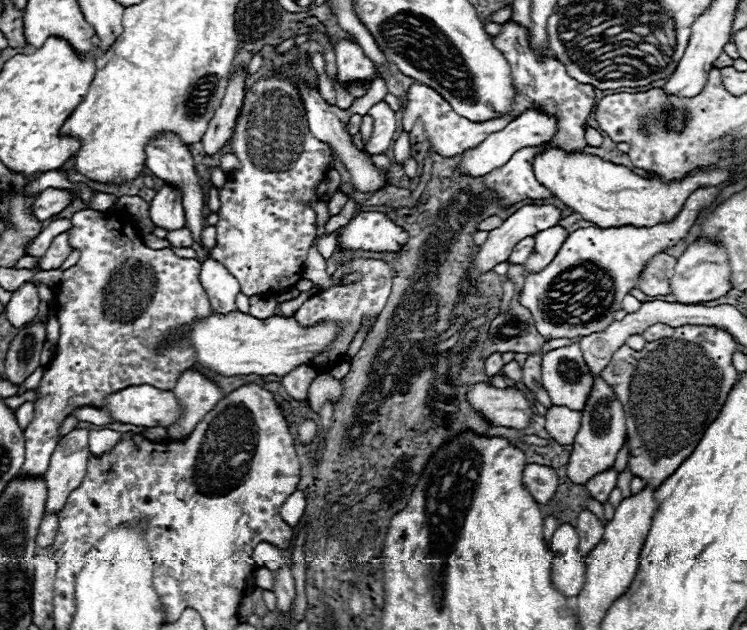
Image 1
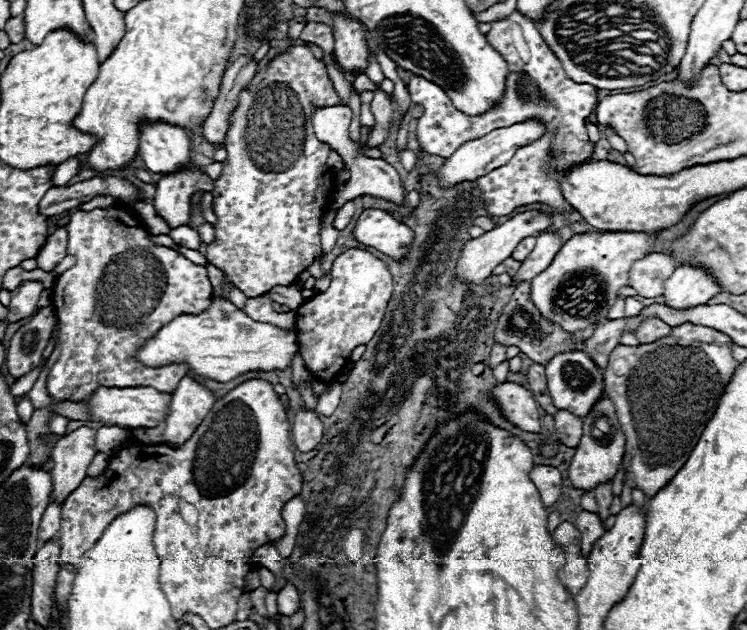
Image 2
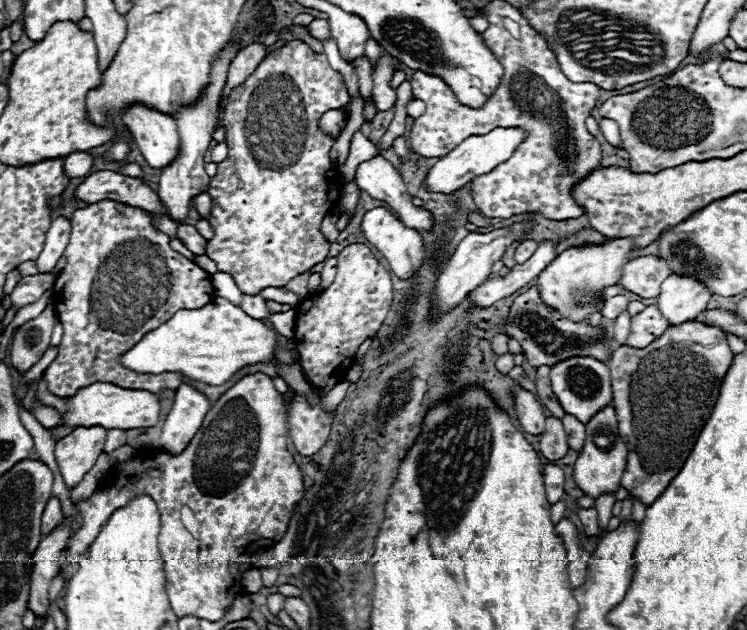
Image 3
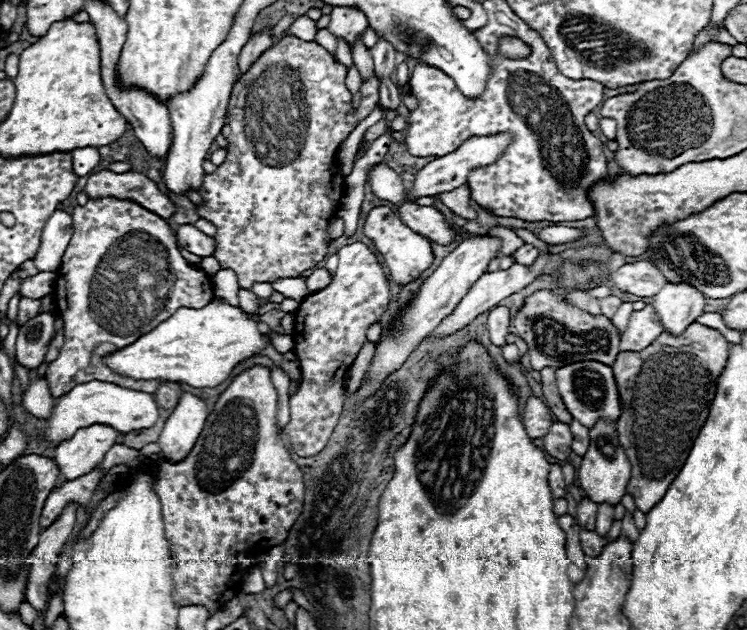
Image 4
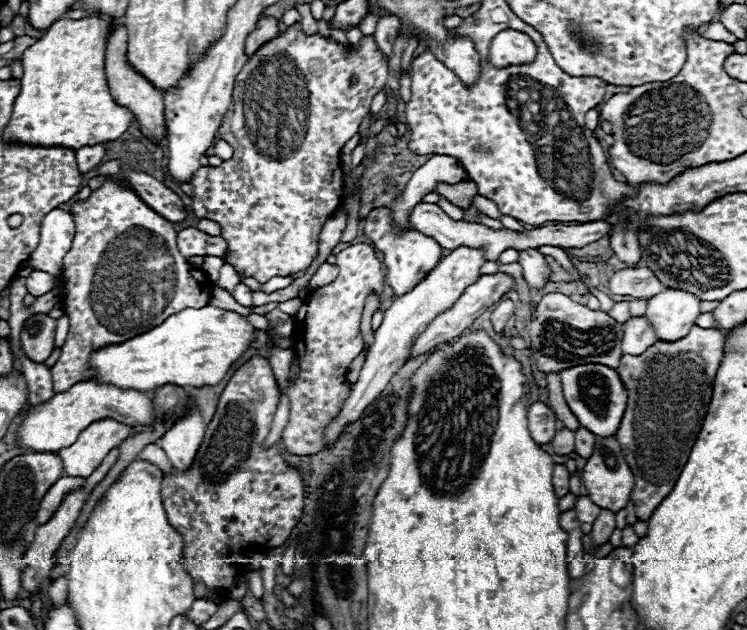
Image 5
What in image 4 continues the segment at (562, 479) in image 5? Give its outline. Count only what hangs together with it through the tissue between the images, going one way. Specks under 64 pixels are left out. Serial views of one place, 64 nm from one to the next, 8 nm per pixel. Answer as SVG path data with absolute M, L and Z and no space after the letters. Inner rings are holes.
M552 464L550 466L550 472L548 472L548 488L550 488L550 494L552 494L554 500L564 498L564 494L566 494L564 474L562 474L562 468L558 464Z

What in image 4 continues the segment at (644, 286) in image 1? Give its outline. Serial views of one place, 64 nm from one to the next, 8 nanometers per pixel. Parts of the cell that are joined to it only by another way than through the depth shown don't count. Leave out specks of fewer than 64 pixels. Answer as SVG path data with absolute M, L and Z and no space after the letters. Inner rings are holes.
M638 260L620 266L612 274L612 286L620 292L630 292L640 298L650 298L660 292L666 278L660 268L650 260Z

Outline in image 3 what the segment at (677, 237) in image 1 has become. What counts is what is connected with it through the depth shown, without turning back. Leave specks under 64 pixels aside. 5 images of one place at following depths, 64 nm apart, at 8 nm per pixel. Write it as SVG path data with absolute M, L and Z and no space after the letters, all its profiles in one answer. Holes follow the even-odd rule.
M616 238L616 240L606 240L604 244L584 244L584 246L570 246L564 252L560 252L552 264L540 272L538 280L538 292L544 304L550 308L556 308L560 316L580 322L588 320L588 316L594 310L600 310L602 300L600 292L616 286L620 282L624 264L630 262L630 256L634 252L634 240L632 238Z

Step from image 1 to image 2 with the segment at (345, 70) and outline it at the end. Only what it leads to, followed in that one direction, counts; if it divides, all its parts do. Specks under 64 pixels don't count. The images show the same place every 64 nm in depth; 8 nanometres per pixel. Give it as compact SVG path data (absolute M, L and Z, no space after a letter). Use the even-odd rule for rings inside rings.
M334 14L334 48L336 60L344 70L364 74L368 68L368 46L366 30L356 22L348 22L342 16Z

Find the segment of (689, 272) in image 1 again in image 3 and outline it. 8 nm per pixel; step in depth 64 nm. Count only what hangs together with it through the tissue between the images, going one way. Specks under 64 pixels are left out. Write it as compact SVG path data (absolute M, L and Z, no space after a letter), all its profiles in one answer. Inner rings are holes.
M670 274L658 294L658 308L670 326L694 320L712 298L710 290L688 274Z

